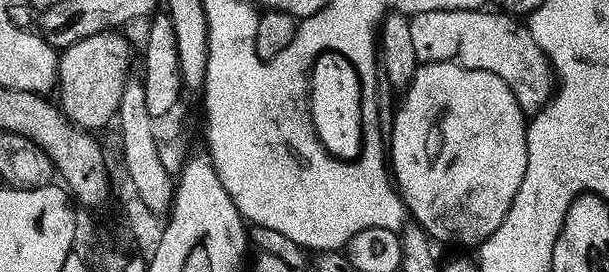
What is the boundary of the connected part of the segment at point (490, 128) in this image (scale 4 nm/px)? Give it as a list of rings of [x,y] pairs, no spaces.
[[[429,61],[420,64],[415,70],[413,79],[407,88],[402,90],[399,110],[393,113],[393,120],[389,126],[389,169],[393,174],[393,184],[403,199],[404,206],[409,210],[414,220],[429,234],[432,242],[456,241],[459,245],[478,247],[483,241],[490,241],[493,231],[501,227],[509,207],[513,203],[513,195],[517,195],[517,187],[521,187],[521,179],[525,179],[527,166],[527,123],[523,108],[517,103],[513,91],[497,75],[489,71],[465,69],[454,61]]]

